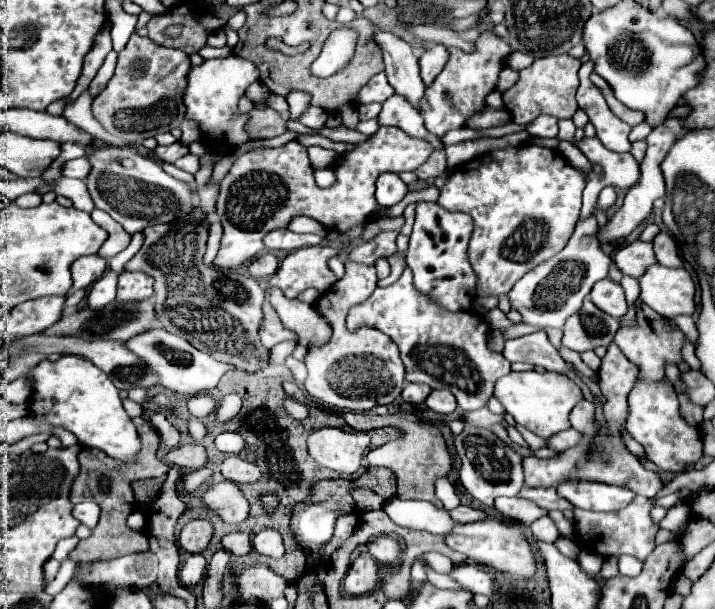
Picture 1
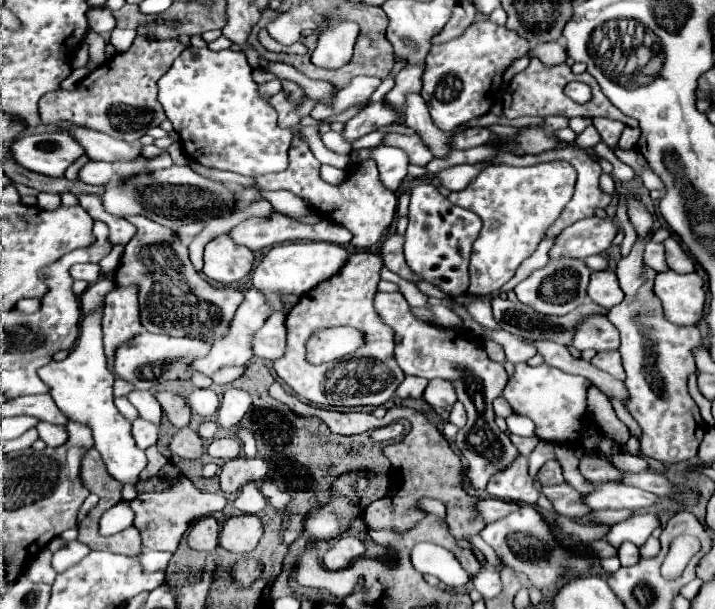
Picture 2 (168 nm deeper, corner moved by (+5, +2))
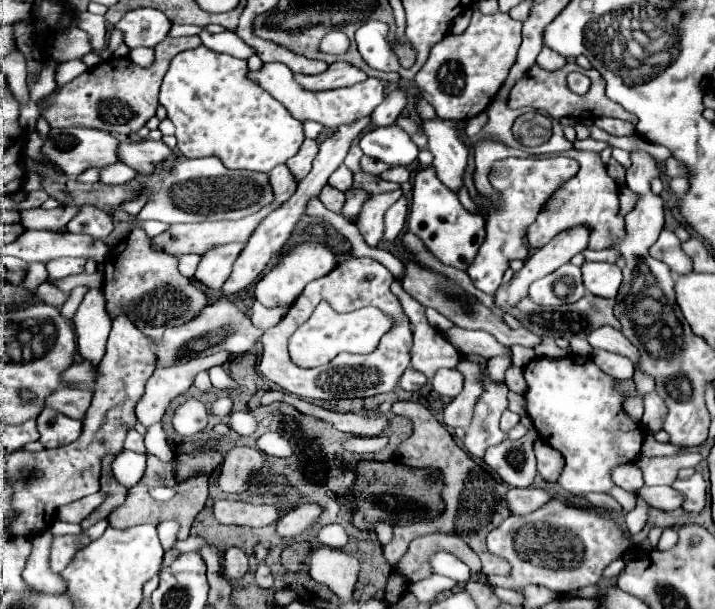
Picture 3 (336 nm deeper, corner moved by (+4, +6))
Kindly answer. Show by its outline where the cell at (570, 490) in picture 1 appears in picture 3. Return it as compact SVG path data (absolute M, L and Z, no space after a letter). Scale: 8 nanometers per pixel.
M643 486L641 490L635 492L637 496L643 496L649 506L653 508L659 508L659 510L665 510L665 512L673 512L673 510L679 510L681 504L683 504L683 494L679 490L673 490L671 486Z

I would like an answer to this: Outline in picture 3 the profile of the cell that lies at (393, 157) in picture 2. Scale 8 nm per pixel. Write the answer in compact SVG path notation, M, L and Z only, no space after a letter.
M399 124L365 132L359 140L359 146L367 156L383 160L389 166L409 166L419 154L415 142Z

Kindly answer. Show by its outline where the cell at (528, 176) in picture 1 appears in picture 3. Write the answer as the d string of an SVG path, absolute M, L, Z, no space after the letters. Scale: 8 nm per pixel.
M551 156L551 158L505 158L495 164L491 172L491 184L501 192L501 204L491 206L487 204L487 238L475 258L475 262L467 268L469 278L473 280L475 288L479 288L485 294L495 294L495 290L501 284L503 272L509 268L509 262L513 258L525 260L529 254L529 248L523 240L523 230L535 220L535 214L539 208L543 208L543 202L555 192L555 186L559 182L567 182L567 178L573 178L579 170L579 164L565 156Z

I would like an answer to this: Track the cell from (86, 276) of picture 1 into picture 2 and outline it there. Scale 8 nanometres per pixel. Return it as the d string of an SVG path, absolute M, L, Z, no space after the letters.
M74 264L70 268L72 280L86 280L86 282L96 282L100 278L100 266L98 264Z

